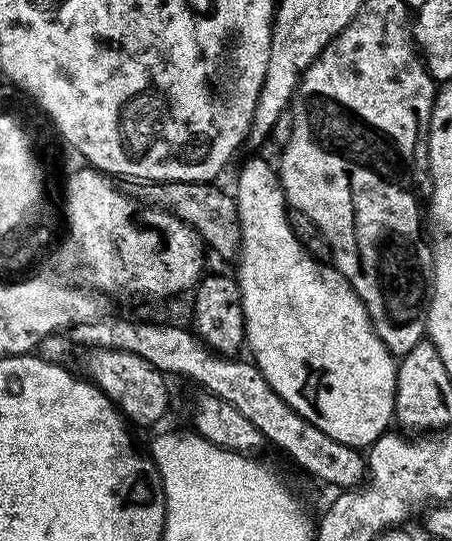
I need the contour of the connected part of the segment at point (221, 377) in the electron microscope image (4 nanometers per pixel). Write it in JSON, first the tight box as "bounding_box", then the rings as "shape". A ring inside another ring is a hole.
{"bounding_box":[68,314,366,490],"shape":[[[108,314],[101,320],[71,325],[68,328],[71,342],[80,344],[84,350],[92,348],[124,350],[128,354],[136,354],[140,358],[144,358],[144,362],[152,362],[152,366],[163,374],[171,374],[170,372],[172,372],[176,376],[187,376],[188,379],[198,383],[199,389],[219,396],[221,400],[228,402],[228,406],[236,406],[236,410],[240,410],[240,414],[244,414],[244,418],[248,418],[248,422],[252,422],[252,426],[256,426],[256,430],[260,430],[262,439],[267,445],[275,444],[296,467],[303,468],[312,479],[319,480],[322,484],[331,484],[334,490],[349,490],[357,488],[362,483],[366,474],[365,455],[359,449],[350,448],[344,442],[336,442],[336,438],[328,438],[328,434],[324,434],[324,430],[316,430],[316,426],[312,426],[312,422],[308,422],[303,416],[296,414],[296,410],[292,410],[292,406],[288,406],[288,402],[284,402],[280,398],[280,394],[276,394],[276,390],[272,390],[272,386],[268,386],[268,382],[257,364],[253,362],[245,364],[244,361],[238,360],[239,358],[218,355],[217,352],[206,347],[189,327],[177,328],[174,324],[148,324],[140,320],[124,320],[118,316],[114,318],[112,316]]]}

